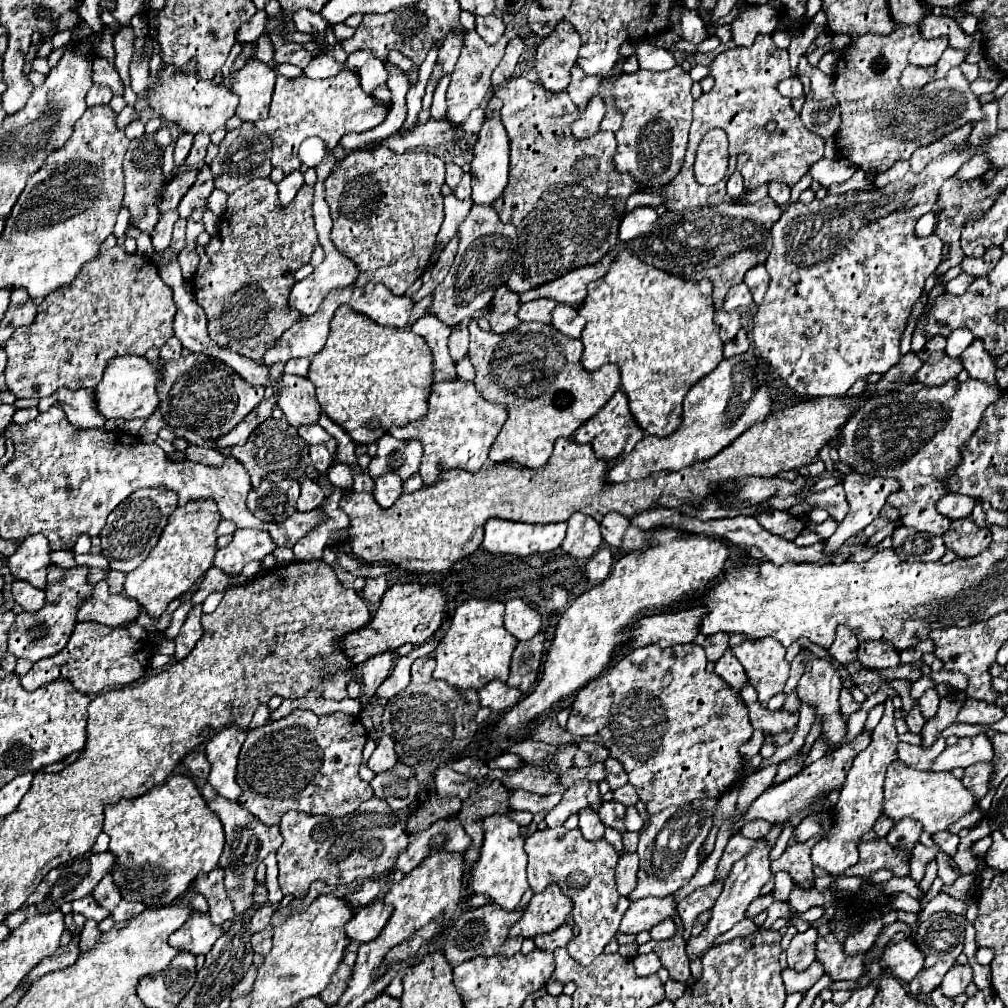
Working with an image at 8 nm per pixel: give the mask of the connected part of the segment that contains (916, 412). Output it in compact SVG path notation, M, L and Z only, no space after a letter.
M951 379L941 387L923 387L915 393L891 391L885 395L875 395L865 399L861 407L847 419L847 423L839 431L839 437L835 439L835 445L839 449L841 461L851 465L853 469L871 469L871 475L875 473L881 477L895 477L901 481L899 493L891 495L887 503L899 509L901 523L905 527L915 527L917 531L943 535L949 529L951 521L937 513L935 503L943 495L947 495L945 477L949 477L951 471L959 465L961 461L959 447L975 433L987 405L995 403L1001 397L1003 397L1003 391L997 383L985 383L977 379L967 379L965 383Z

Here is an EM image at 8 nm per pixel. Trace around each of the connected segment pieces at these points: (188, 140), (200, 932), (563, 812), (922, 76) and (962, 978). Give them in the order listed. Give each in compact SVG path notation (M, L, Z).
M181 133L179 135L177 145L175 145L175 165L183 165L185 163L185 157L189 155L191 143L193 143L193 135L191 133Z
M195 911L189 921L169 937L169 945L173 945L177 951L187 951L197 957L207 955L221 935L223 929L219 925L213 925L213 921L209 921L209 915Z
M577 783L577 785L571 785L565 795L563 795L563 801L551 809L547 815L545 815L545 823L547 827L559 827L567 821L567 817L571 813L577 813L579 809L583 807L589 807L593 803L599 803L599 787L597 783Z
M907 65L903 75L901 75L901 85L905 89L919 89L919 87L927 85L933 79L933 73L935 73L935 65L931 65L931 67Z
M953 965L941 983L941 991L945 997L953 999L961 995L971 981L973 981L973 971L969 965Z

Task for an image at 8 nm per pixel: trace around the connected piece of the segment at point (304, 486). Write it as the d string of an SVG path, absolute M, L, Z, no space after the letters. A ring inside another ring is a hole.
M305 479L301 483L301 495L297 499L297 509L299 511L313 511L323 503L323 499L325 499L325 495L323 495L321 487L315 481Z

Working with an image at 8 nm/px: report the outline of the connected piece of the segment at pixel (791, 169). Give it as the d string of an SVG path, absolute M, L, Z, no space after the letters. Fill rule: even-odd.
M757 35L753 47L729 49L711 63L711 77L715 79L715 87L709 93L703 93L703 97L697 99L693 105L693 123L689 133L685 165L671 187L657 191L659 197L665 197L665 205L671 211L695 209L695 207L723 201L725 181L711 187L703 187L695 181L695 175L693 175L695 153L701 143L701 137L715 127L727 133L729 155L733 163L737 161L739 153L747 153L751 157L749 163L745 163L739 169L745 179L745 189L749 191L771 181L795 185L807 173L809 165L817 163L823 157L823 139L803 127L799 113L795 113L791 107L791 99L781 97L781 93L777 91L777 85L791 75L793 73L789 67L787 51L775 47L769 35ZM769 119L777 121L777 129L773 133L765 129Z

